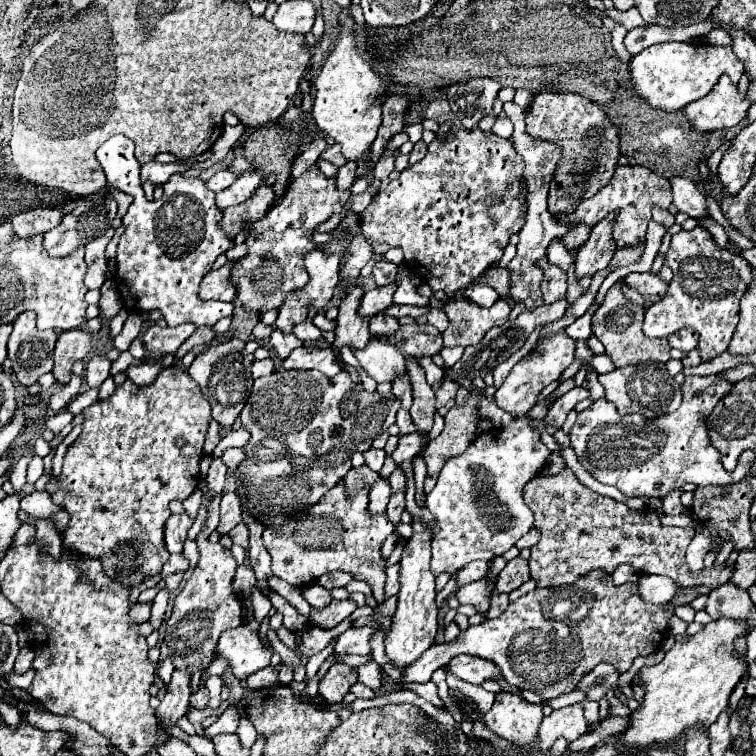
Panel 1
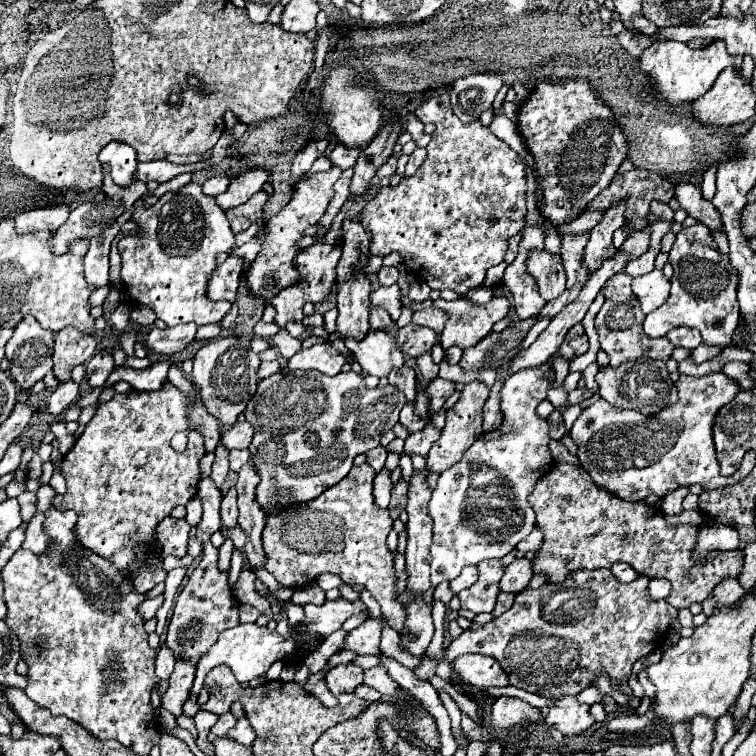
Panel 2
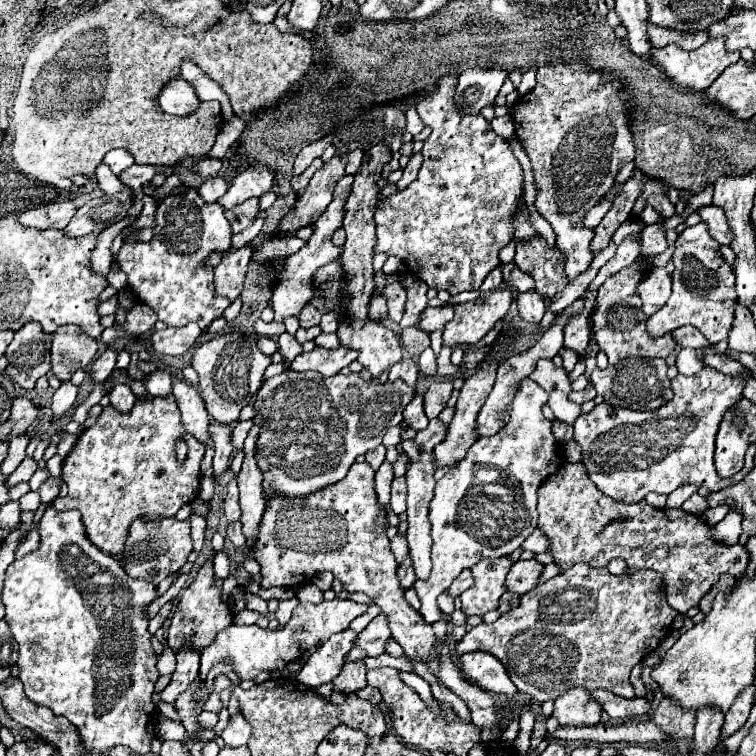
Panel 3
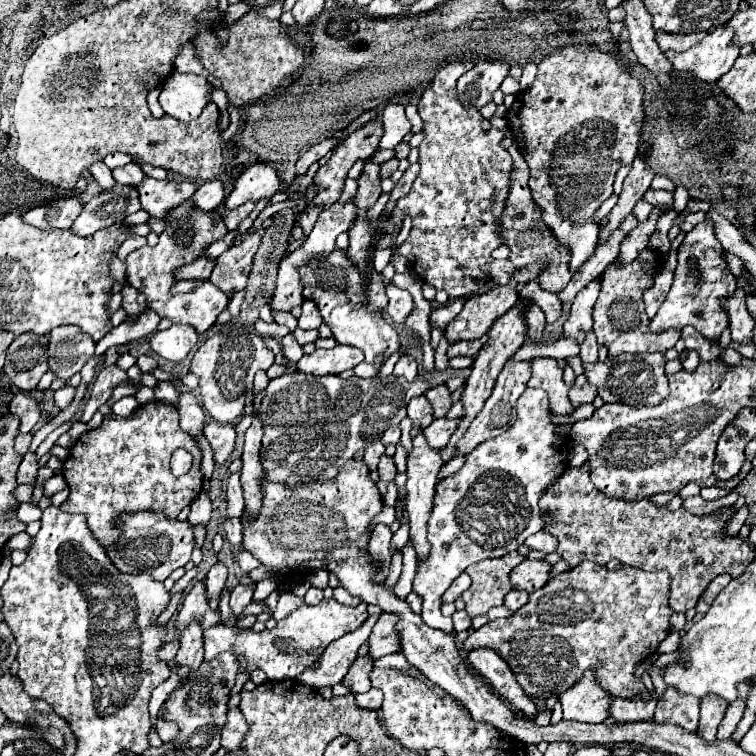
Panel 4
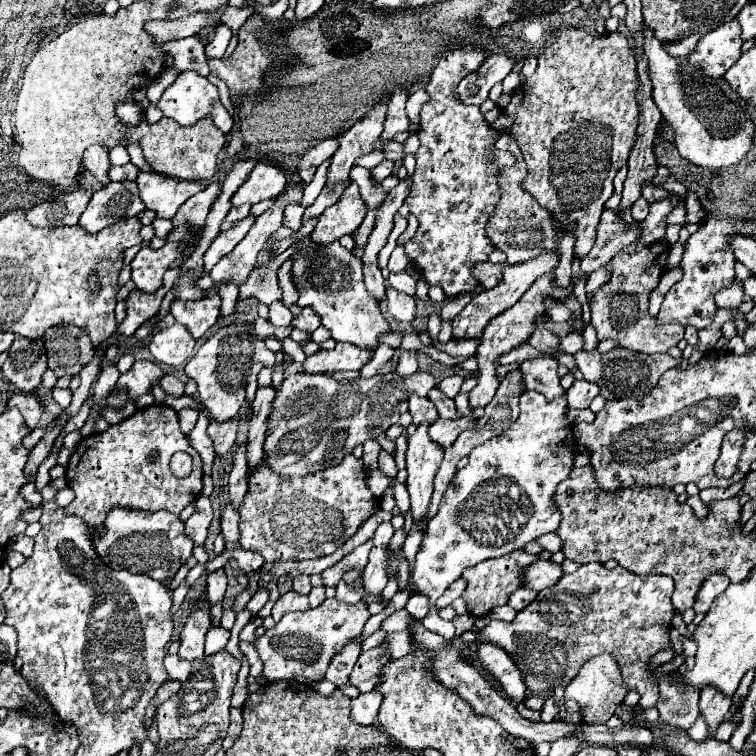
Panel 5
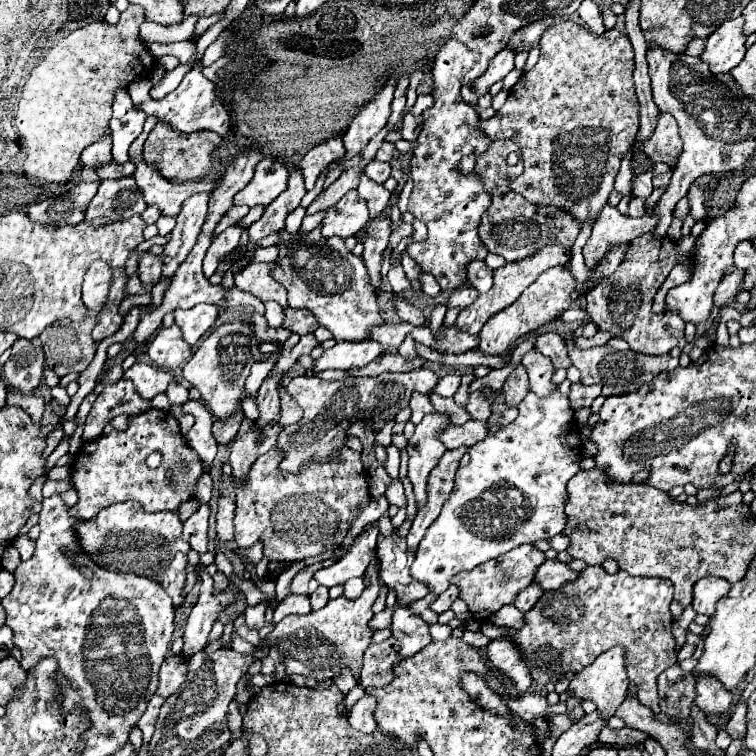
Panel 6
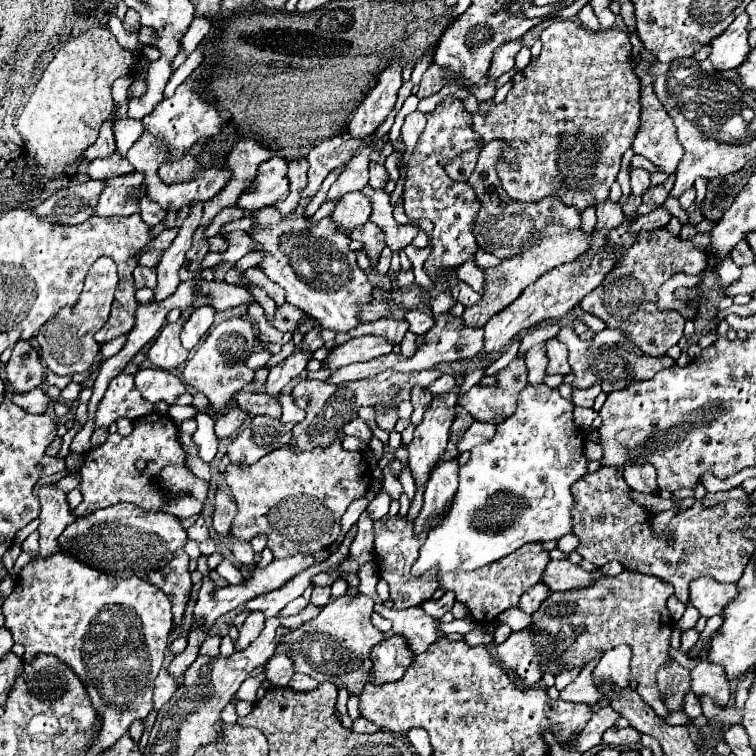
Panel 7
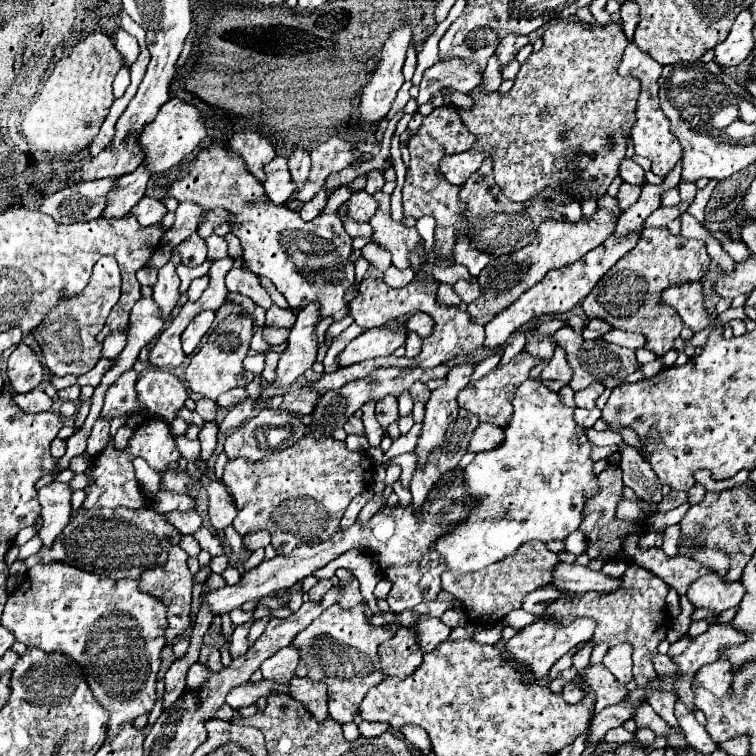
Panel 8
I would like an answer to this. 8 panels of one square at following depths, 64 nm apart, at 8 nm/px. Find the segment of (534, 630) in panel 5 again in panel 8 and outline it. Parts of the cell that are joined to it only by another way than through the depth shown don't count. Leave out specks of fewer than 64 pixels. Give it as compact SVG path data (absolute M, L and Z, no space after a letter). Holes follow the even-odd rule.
M628 566L624 576L620 578L624 584L616 592L584 592L572 598L558 598L550 602L550 606L544 610L546 620L560 620L560 624L572 624L574 618L592 618L596 620L596 632L592 636L592 644L602 644L606 642L608 646L616 646L620 642L628 642L634 648L634 680L640 688L646 690L646 702L660 714L670 726L678 726L678 720L674 716L674 704L676 696L674 694L664 694L660 690L649 688L650 682L656 678L652 658L658 654L658 644L666 640L668 632L668 612L666 612L666 594L668 594L668 584L654 576L652 572L638 568L638 566Z

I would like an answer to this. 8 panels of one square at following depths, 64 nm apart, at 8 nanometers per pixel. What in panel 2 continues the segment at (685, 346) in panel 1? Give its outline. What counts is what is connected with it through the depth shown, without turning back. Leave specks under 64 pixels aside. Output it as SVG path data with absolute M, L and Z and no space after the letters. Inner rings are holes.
M674 328L666 336L674 346L680 346L686 350L694 350L702 342L700 332L696 328Z

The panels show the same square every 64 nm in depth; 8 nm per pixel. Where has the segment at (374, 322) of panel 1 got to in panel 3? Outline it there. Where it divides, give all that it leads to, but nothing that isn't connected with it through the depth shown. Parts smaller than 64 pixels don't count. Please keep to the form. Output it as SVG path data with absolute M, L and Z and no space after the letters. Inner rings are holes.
M374 296L370 300L370 308L368 308L368 316L370 320L376 322L384 322L388 318L388 310L386 310L386 300L382 296Z

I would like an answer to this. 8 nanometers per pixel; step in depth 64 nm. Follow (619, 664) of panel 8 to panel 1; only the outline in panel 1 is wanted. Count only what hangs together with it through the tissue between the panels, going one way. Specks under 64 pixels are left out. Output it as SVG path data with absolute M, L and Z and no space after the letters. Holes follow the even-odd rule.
M580 704L554 710L540 724L538 748L540 752L548 752L558 738L566 738L566 742L574 742L586 730L588 730L588 722L584 720Z

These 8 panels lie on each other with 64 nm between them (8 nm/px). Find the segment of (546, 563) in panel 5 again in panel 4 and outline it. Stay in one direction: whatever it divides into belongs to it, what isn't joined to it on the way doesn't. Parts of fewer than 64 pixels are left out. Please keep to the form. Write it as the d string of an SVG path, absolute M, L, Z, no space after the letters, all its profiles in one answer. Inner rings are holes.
M522 560L522 564L512 570L512 586L522 592L534 592L548 582L550 568L552 566L542 560Z

